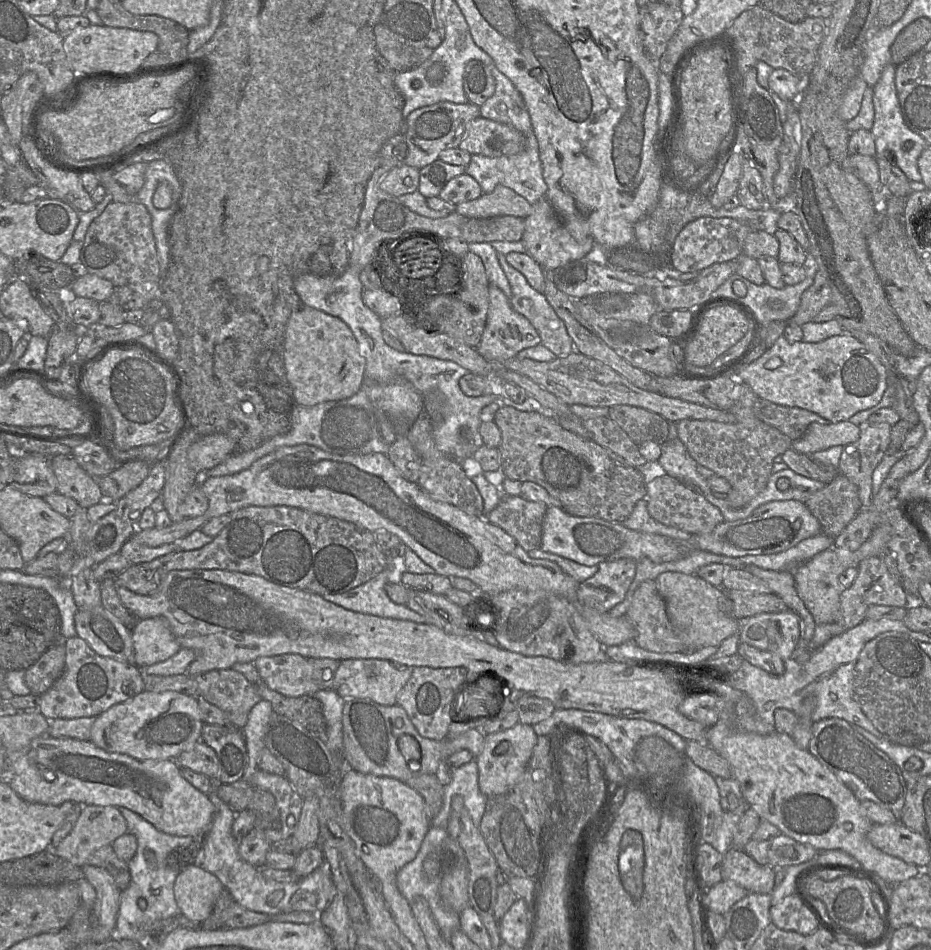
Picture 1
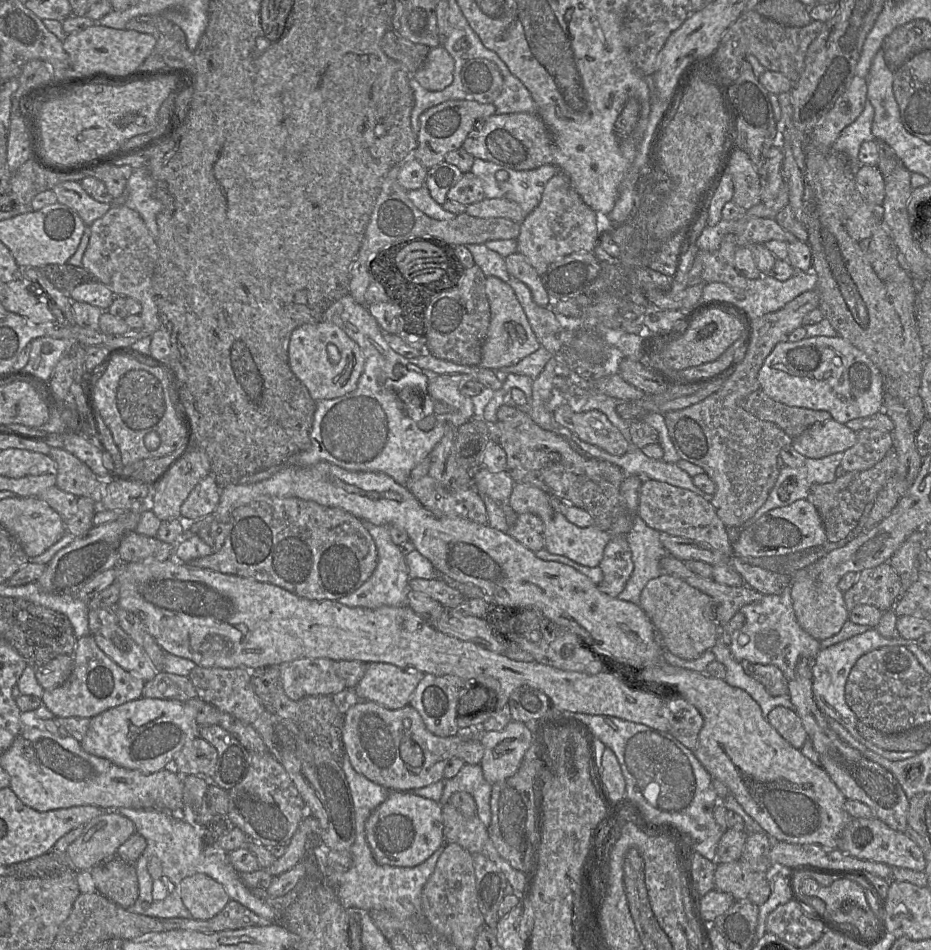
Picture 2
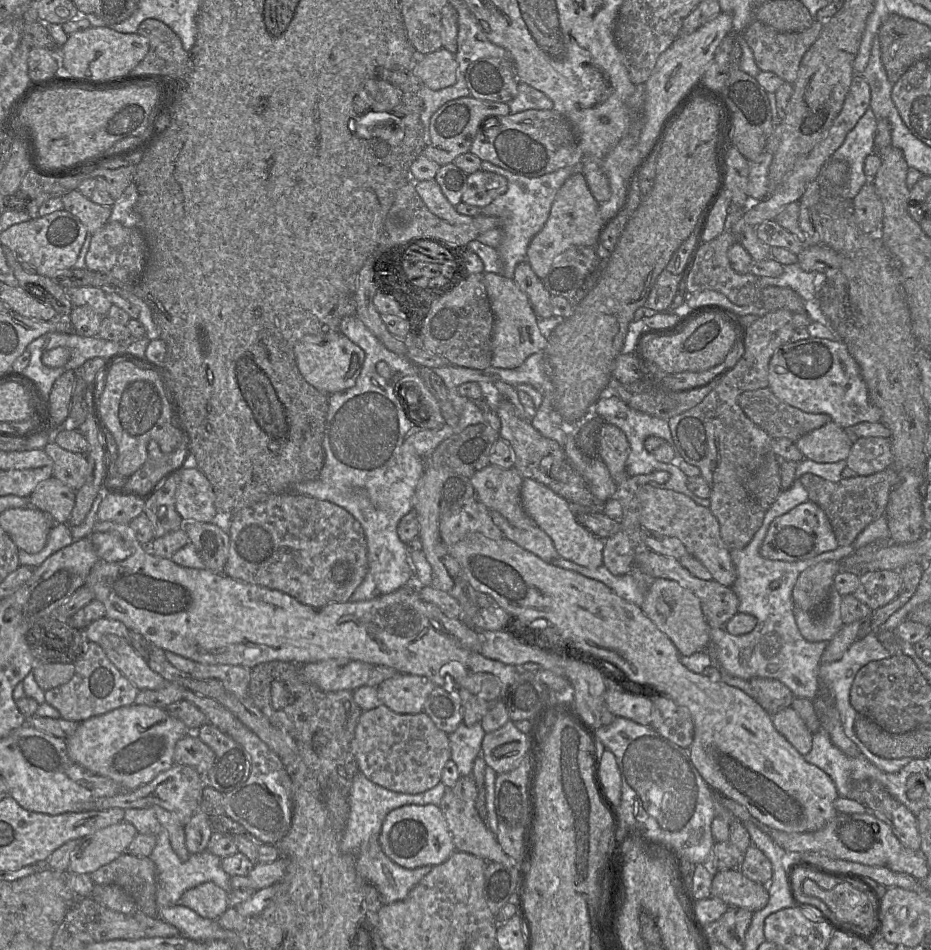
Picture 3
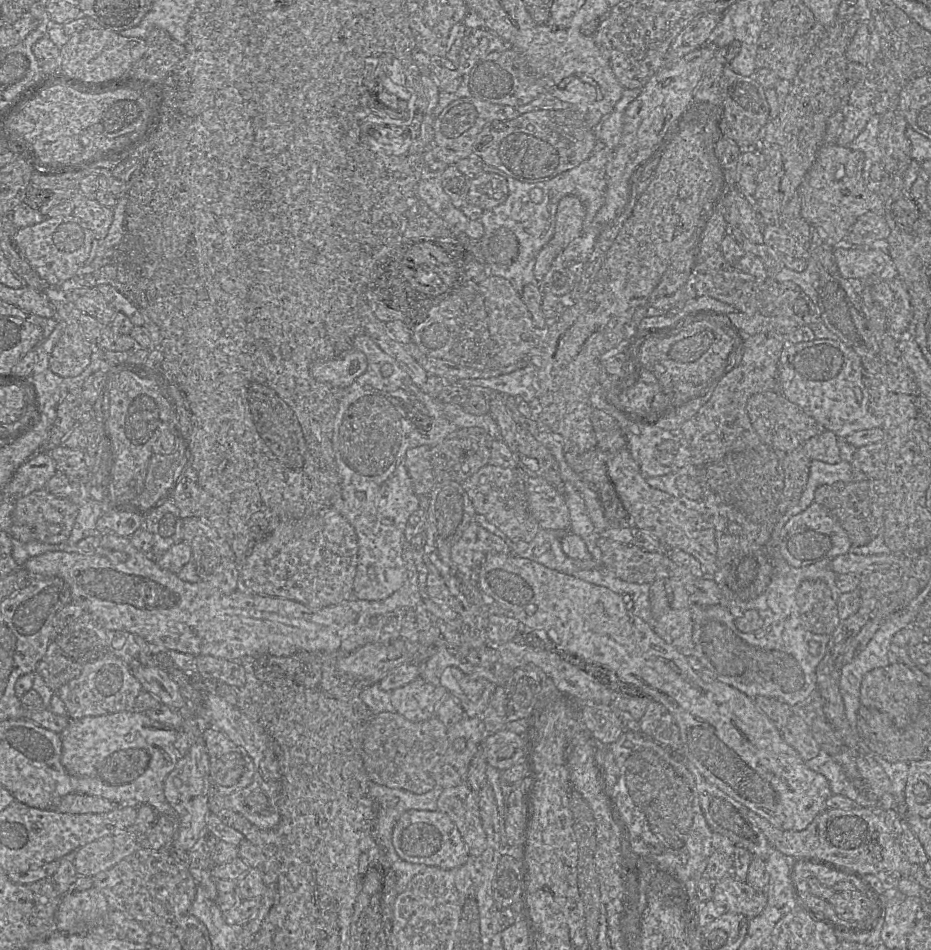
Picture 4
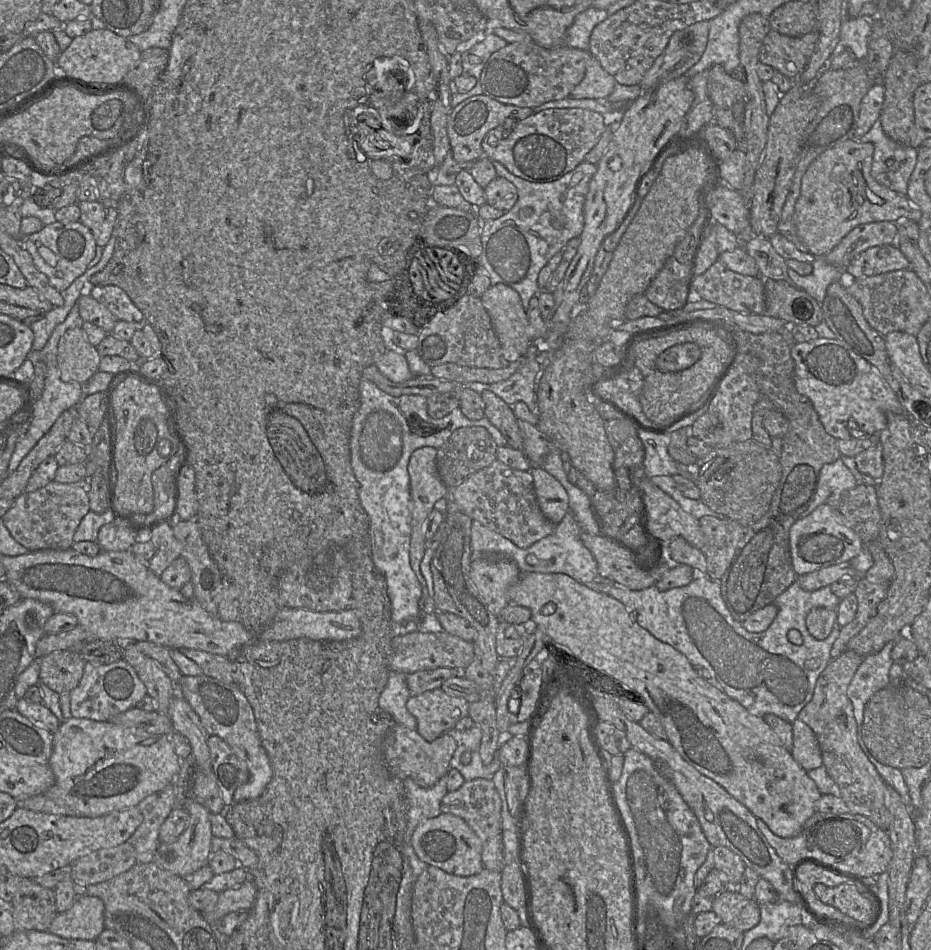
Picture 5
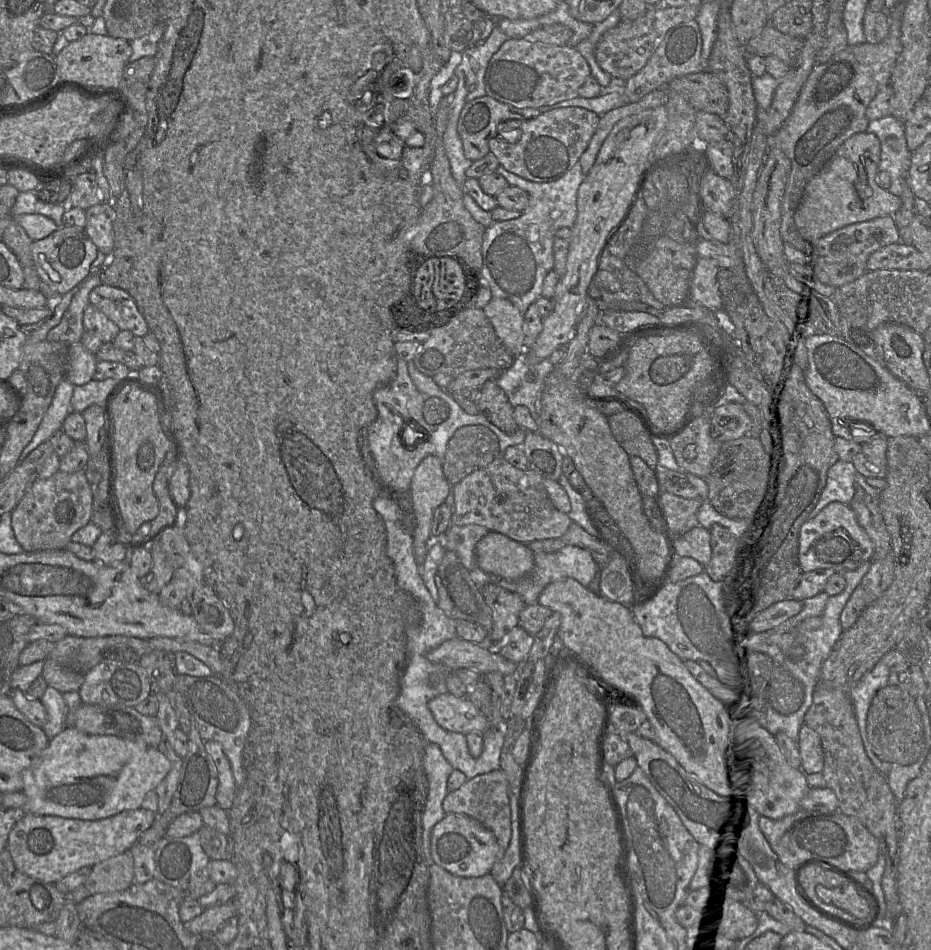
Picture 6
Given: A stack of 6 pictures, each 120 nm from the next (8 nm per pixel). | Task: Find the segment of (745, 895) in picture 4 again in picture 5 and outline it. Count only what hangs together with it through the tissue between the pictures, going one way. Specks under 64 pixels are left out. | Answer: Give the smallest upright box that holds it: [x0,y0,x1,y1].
[712,888,760,932]

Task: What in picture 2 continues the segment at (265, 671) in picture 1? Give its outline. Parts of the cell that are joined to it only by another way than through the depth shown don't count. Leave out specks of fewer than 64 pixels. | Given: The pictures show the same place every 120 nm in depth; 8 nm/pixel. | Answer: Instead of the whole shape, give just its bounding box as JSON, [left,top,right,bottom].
[279,658,347,700]

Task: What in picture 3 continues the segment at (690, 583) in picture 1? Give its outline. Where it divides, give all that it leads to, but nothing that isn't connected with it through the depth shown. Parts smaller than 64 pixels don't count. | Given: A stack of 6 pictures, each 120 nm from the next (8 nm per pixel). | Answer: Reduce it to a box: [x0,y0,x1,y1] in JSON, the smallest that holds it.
[641,578,711,656]

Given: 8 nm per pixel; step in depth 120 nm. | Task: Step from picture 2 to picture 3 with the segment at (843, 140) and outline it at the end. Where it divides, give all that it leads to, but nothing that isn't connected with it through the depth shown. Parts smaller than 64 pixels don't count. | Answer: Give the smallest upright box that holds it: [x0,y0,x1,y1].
[830,108,876,200]

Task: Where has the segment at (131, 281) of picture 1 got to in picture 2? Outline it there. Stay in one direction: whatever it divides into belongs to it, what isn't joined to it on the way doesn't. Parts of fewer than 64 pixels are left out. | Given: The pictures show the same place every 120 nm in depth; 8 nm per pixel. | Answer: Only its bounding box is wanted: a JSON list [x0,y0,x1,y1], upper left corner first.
[82,205,163,336]

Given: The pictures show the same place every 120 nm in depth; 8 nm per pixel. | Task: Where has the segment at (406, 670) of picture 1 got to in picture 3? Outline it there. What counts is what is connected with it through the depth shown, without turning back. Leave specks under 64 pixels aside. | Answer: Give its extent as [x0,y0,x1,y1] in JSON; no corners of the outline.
[377,673,436,714]

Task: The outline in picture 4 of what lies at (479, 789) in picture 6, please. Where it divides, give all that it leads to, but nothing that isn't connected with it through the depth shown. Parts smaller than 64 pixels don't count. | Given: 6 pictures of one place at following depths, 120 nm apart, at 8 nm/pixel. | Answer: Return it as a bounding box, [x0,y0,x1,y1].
[438,782,487,856]

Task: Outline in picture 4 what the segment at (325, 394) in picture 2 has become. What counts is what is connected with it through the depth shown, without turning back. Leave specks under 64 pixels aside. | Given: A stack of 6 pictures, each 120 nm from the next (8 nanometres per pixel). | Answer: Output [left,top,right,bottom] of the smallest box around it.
[310,347,368,388]

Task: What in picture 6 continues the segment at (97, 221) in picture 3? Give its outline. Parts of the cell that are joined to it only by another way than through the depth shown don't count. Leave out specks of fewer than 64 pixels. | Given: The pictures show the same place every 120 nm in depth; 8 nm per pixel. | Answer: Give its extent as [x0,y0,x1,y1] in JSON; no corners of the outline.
[85,203,115,254]

